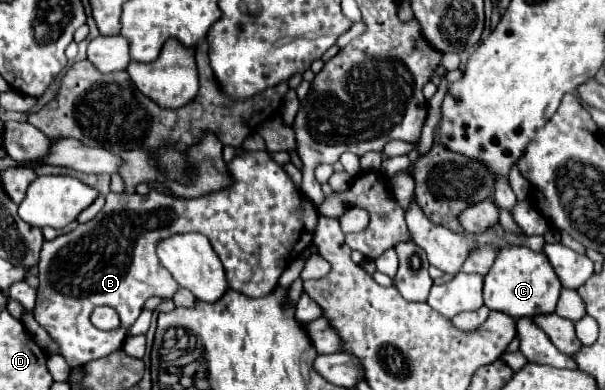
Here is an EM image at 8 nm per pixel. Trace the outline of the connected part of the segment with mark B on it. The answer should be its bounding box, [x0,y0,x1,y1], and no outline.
[33,151,317,367]

